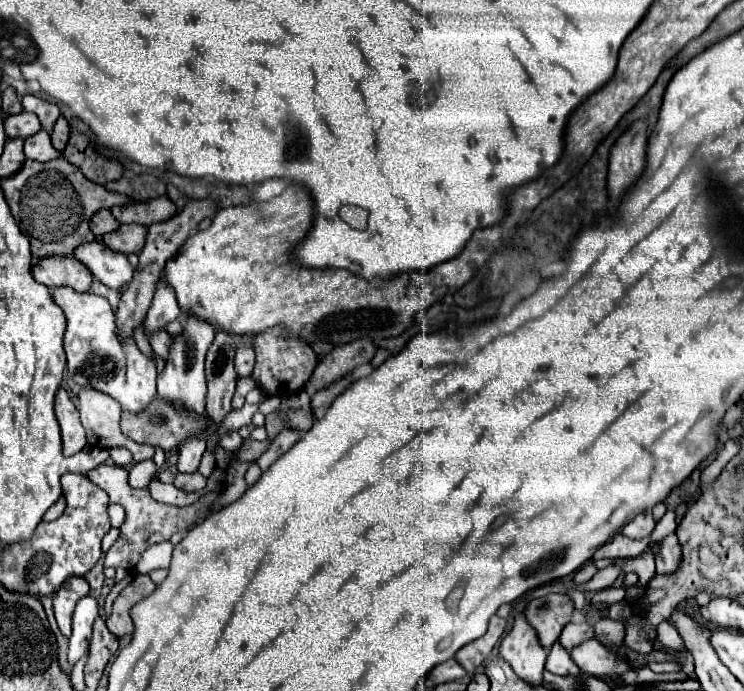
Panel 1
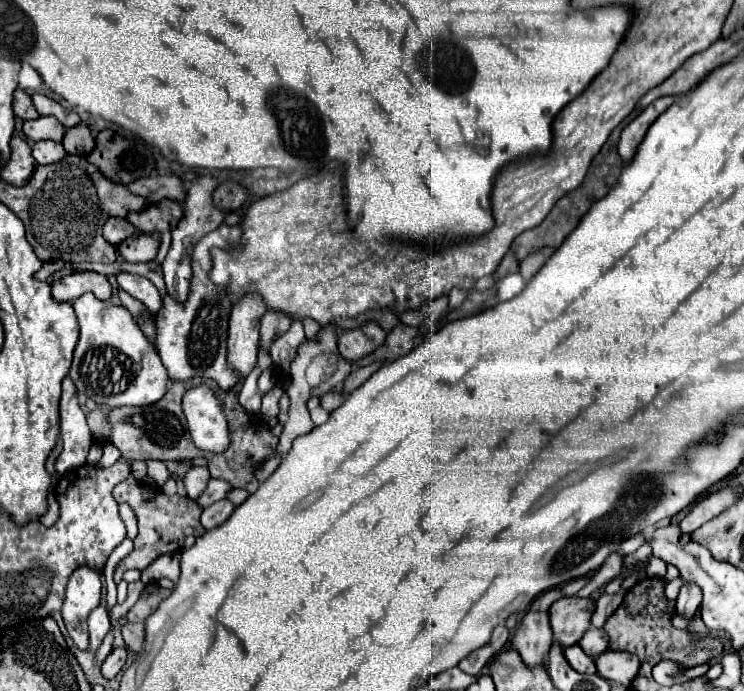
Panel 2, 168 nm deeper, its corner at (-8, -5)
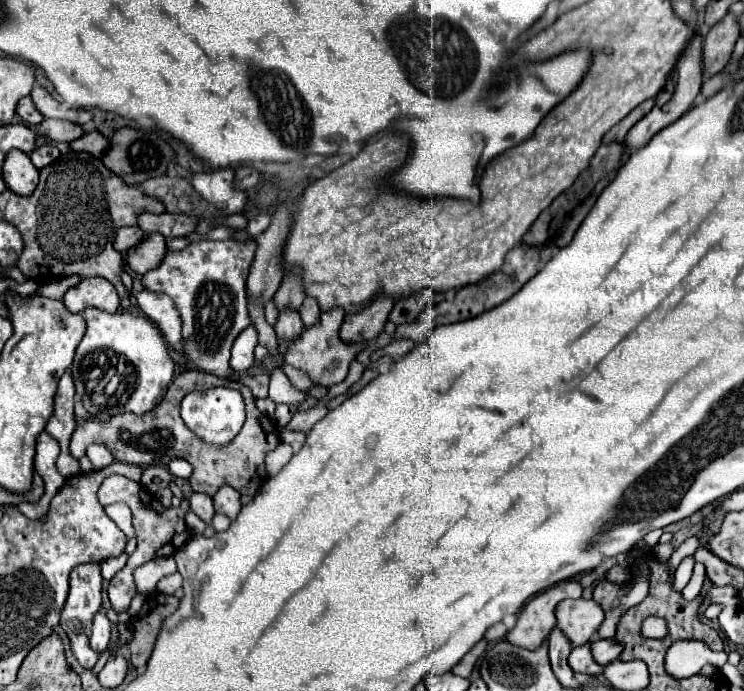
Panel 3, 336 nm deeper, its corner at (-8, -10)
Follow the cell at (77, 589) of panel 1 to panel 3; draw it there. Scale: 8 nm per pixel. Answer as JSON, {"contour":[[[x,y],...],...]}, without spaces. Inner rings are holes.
{"contour":[[[89,563],[89,565],[79,565],[71,571],[71,583],[69,583],[69,597],[65,601],[65,607],[61,611],[61,627],[67,633],[67,637],[71,639],[71,649],[77,657],[77,661],[85,667],[91,669],[97,659],[99,653],[95,653],[89,647],[89,635],[91,635],[91,621],[93,615],[99,611],[101,607],[101,571],[97,563]]]}

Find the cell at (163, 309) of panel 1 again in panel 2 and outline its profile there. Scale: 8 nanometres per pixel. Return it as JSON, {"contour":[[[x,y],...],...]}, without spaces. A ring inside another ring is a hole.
{"contour":[[[199,176],[191,182],[191,188],[187,192],[187,198],[185,198],[185,204],[183,204],[183,210],[185,210],[185,216],[179,220],[177,228],[171,232],[173,234],[173,242],[171,242],[171,248],[169,248],[169,254],[163,262],[163,274],[165,274],[165,284],[167,284],[167,290],[173,298],[177,300],[185,300],[187,294],[189,294],[189,280],[191,280],[191,266],[189,266],[189,260],[191,260],[191,250],[195,246],[195,242],[199,242],[199,238],[203,238],[205,234],[217,230],[227,212],[219,210],[215,204],[213,204],[213,192],[217,188],[217,180],[213,176]]]}

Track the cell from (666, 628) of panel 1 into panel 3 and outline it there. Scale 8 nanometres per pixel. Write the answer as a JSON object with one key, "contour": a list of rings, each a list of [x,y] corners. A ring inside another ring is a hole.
{"contour":[[[685,557],[681,561],[681,565],[675,571],[675,579],[673,579],[673,589],[675,591],[681,591],[689,583],[691,573],[693,573],[693,565],[695,565],[695,559],[693,557]]]}

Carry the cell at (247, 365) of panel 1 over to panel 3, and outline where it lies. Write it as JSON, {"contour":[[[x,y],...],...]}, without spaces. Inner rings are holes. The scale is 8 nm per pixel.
{"contour":[[[293,271],[291,275],[283,277],[283,283],[281,287],[277,289],[275,297],[273,297],[273,303],[277,307],[277,311],[283,311],[283,309],[291,309],[291,311],[297,311],[303,303],[305,295],[303,295],[303,287],[297,279],[297,273]]]}

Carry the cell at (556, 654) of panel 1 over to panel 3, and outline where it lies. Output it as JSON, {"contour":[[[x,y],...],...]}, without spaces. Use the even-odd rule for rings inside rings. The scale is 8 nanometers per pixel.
{"contour":[[[589,643],[581,645],[581,647],[573,647],[571,655],[569,655],[569,667],[575,673],[589,673],[589,675],[601,675],[603,667],[599,663],[595,663],[595,659],[591,657],[591,649]]]}

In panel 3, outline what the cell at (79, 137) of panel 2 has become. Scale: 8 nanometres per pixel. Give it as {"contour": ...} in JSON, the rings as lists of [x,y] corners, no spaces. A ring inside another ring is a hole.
{"contour":[[[87,131],[79,139],[71,141],[69,147],[77,153],[85,151],[85,153],[91,153],[91,155],[103,155],[109,147],[109,141],[99,131]]]}

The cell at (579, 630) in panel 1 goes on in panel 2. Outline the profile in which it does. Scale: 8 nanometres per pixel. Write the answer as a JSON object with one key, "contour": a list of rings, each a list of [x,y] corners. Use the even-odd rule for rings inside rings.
{"contour":[[[591,626],[591,628],[585,632],[585,636],[581,638],[579,646],[583,648],[583,652],[585,652],[587,656],[597,658],[599,654],[603,654],[603,652],[609,650],[609,636],[607,636],[605,630],[599,630],[599,628]]]}

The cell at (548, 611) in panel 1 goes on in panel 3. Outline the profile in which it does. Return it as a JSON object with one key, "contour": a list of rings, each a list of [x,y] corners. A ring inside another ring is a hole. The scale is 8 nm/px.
{"contour":[[[565,599],[555,609],[557,627],[571,641],[573,647],[589,643],[591,635],[603,623],[603,609],[591,599]]]}

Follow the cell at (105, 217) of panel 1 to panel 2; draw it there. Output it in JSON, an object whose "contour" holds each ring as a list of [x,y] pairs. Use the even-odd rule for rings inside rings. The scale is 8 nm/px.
{"contour":[[[109,218],[107,226],[103,228],[103,238],[109,244],[117,246],[119,242],[123,242],[129,236],[133,236],[135,232],[137,232],[137,228],[131,222],[127,222],[125,218]]]}

